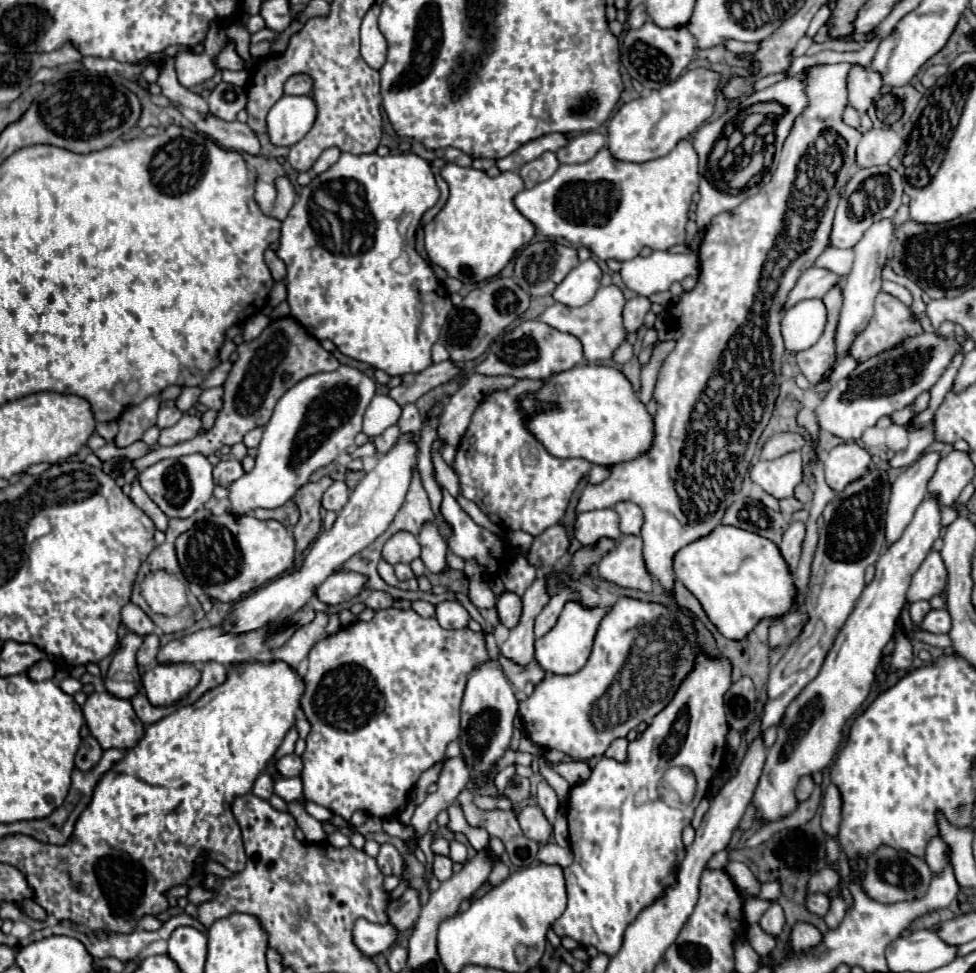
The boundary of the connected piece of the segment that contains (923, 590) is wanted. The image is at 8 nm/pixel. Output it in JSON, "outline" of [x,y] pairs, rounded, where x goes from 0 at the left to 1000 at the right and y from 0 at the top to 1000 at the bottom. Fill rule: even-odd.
{"outline":[[[954,566],[933,595],[929,618],[938,620],[944,616],[954,616],[956,612],[964,612],[968,599],[970,599],[970,585],[964,577],[964,570],[960,566]]]}

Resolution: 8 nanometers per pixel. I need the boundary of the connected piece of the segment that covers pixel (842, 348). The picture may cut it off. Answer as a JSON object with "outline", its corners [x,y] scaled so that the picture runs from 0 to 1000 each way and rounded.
{"outline":[[[903,225],[903,227],[894,229],[888,235],[888,239],[884,242],[884,246],[874,254],[874,258],[876,258],[874,279],[862,291],[864,316],[862,316],[862,326],[860,326],[860,334],[858,334],[858,346],[856,346],[858,371],[868,365],[868,359],[870,359],[872,350],[888,336],[888,332],[894,324],[894,309],[897,309],[899,301],[903,299],[903,276],[907,272],[913,246],[915,246],[915,227],[913,225]]]}

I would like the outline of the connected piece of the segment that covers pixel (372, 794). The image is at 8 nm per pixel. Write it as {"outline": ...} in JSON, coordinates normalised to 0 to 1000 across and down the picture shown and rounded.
{"outline":[[[388,626],[380,638],[364,638],[351,646],[347,646],[341,655],[329,657],[317,671],[317,690],[310,696],[313,712],[310,712],[310,733],[319,743],[319,753],[315,757],[315,770],[310,774],[310,815],[315,823],[323,823],[325,827],[335,829],[337,834],[349,838],[351,842],[360,842],[364,834],[374,834],[380,840],[397,842],[405,840],[411,829],[417,825],[425,805],[429,803],[431,794],[442,790],[446,784],[456,782],[456,770],[462,762],[470,760],[470,727],[472,727],[472,712],[476,710],[476,700],[481,696],[481,688],[489,688],[501,679],[497,653],[487,651],[481,644],[474,646],[454,646],[446,634],[431,634],[423,626],[407,628],[407,626]]]}

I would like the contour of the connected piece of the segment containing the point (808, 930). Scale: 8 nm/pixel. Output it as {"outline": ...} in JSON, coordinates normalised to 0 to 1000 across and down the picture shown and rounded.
{"outline":[[[815,949],[810,955],[810,963],[808,963],[808,982],[817,979],[817,975],[829,975],[829,971],[837,971],[837,967],[841,967],[841,957],[831,951],[831,949]]]}

